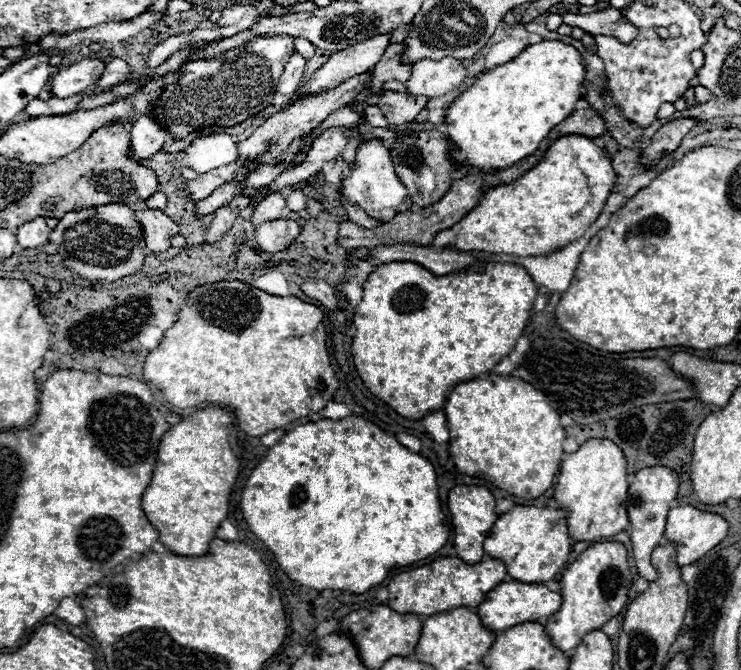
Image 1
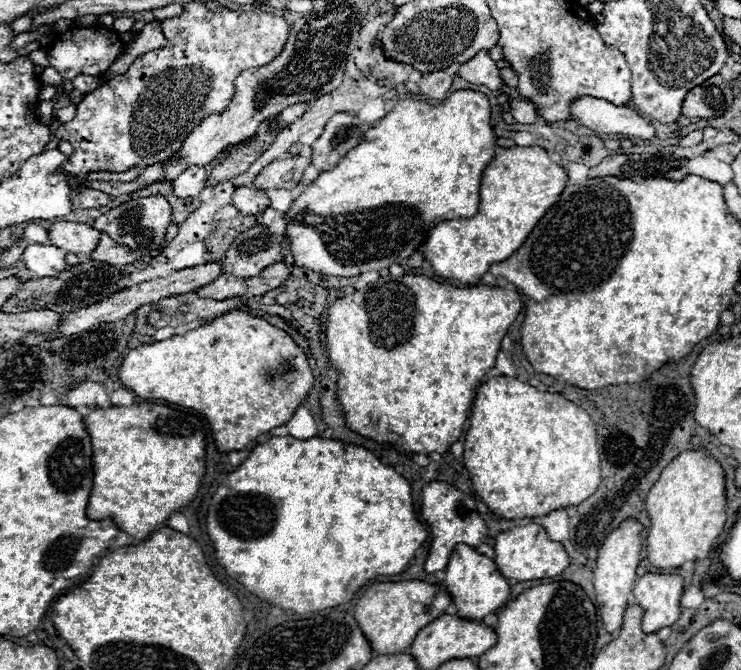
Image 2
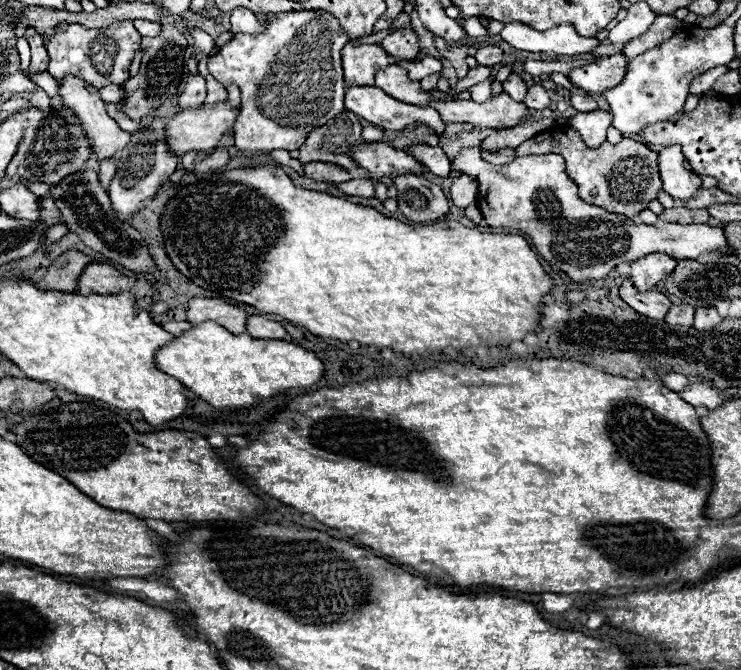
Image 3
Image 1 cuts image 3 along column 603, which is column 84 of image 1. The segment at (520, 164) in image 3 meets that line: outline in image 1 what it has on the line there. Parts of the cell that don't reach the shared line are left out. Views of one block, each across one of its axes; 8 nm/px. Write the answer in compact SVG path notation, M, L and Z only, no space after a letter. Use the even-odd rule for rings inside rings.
M104 204L96 208L66 212L64 218L60 218L58 226L50 232L50 242L64 258L64 268L90 282L108 284L132 276L144 266L146 258L144 230L136 220L134 210L126 204ZM90 242L94 242L96 246L90 246Z

